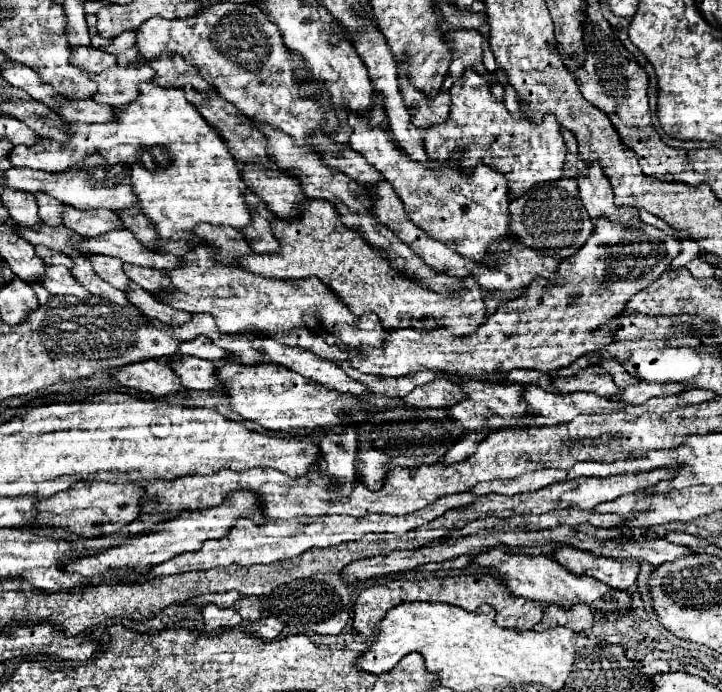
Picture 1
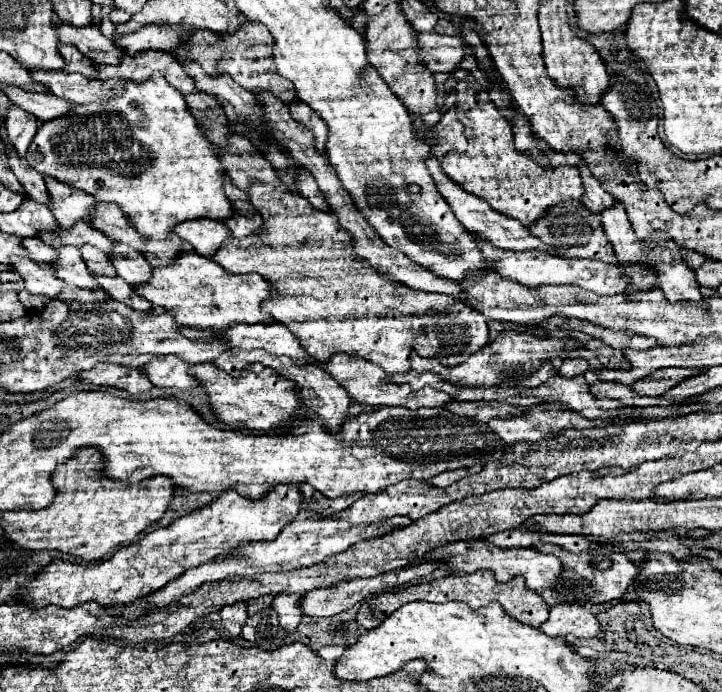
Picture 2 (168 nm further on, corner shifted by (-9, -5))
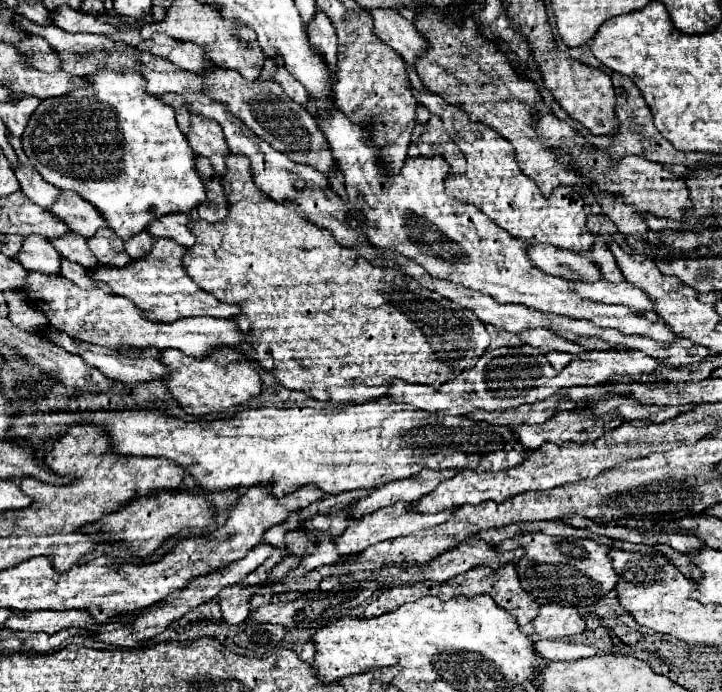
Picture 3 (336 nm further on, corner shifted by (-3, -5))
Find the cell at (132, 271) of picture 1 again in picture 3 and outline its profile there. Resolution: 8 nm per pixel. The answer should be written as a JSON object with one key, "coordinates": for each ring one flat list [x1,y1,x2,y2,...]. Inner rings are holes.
{"coordinates":[[110,228,98,230,86,242,98,262,104,266,126,266,132,260,124,250,124,242,118,240,118,236]]}

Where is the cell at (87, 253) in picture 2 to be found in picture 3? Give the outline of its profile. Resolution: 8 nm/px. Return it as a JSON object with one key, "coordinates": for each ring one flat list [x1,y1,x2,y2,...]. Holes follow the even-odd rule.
{"coordinates":[[68,232,64,236,58,236,58,238,48,238,50,244,70,262,76,262,84,268,94,268,98,264,98,260,94,258,94,254,90,252,88,244,86,244,86,238,82,238,80,234,76,232]]}

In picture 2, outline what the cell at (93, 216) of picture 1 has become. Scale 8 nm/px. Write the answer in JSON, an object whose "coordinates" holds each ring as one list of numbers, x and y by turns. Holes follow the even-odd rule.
{"coordinates":[[48,178,48,192,52,194,52,214,62,228,74,226,78,220,90,222,90,214,96,210,96,198,92,194,84,194,84,190,74,190,72,186,64,186,54,178]]}

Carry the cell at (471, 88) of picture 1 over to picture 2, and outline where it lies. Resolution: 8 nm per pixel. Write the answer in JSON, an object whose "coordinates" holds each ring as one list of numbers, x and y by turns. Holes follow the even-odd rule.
{"coordinates":[[469,75,459,81,456,87,456,106,464,134,472,144,470,152,456,154,448,152,440,166,448,178,460,184,464,190,484,198,496,212,510,218,518,218,524,226,530,226,548,206,562,200,580,200,584,186,576,166,562,164,556,168,542,168,530,154,516,150,512,124,502,116,496,104,488,98,488,92]]}

